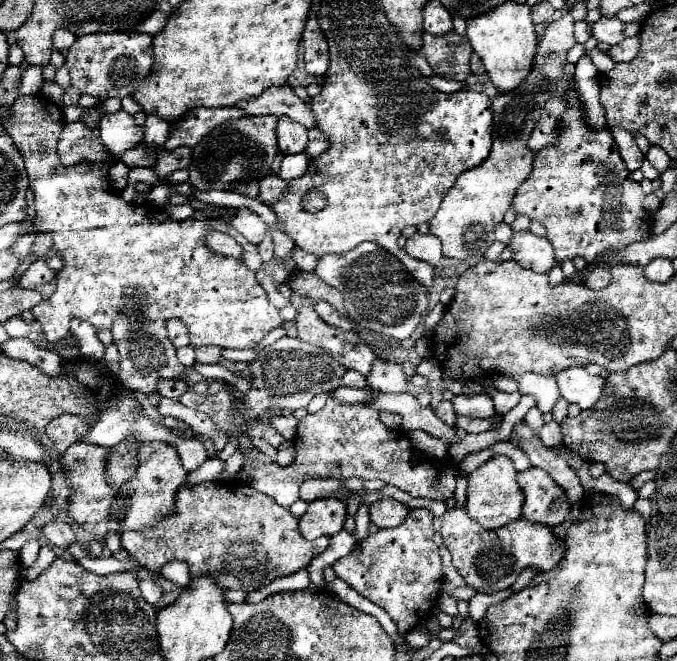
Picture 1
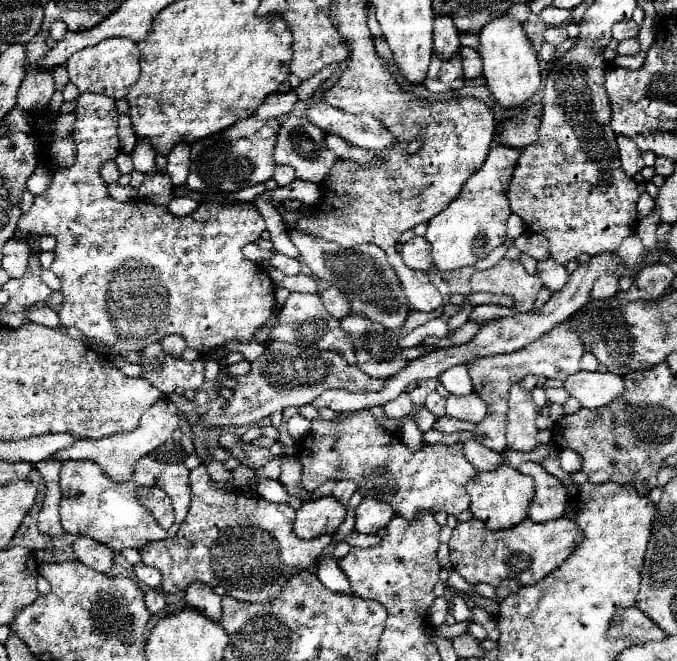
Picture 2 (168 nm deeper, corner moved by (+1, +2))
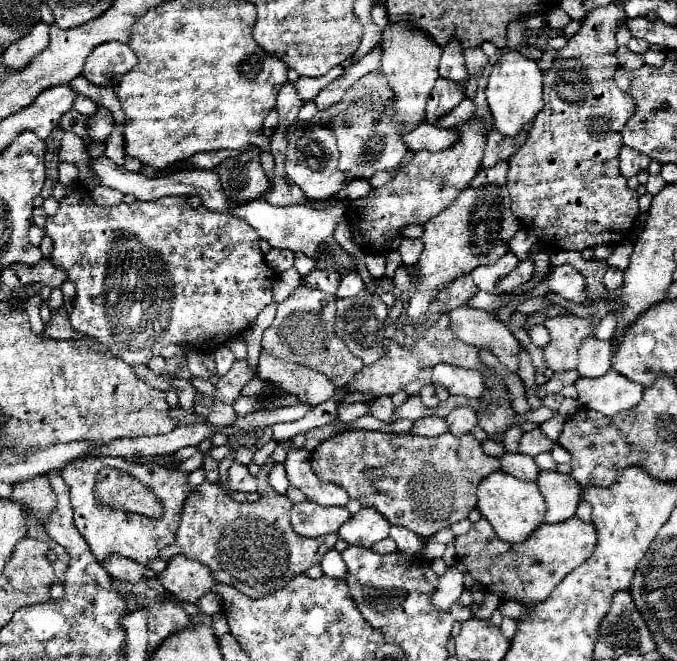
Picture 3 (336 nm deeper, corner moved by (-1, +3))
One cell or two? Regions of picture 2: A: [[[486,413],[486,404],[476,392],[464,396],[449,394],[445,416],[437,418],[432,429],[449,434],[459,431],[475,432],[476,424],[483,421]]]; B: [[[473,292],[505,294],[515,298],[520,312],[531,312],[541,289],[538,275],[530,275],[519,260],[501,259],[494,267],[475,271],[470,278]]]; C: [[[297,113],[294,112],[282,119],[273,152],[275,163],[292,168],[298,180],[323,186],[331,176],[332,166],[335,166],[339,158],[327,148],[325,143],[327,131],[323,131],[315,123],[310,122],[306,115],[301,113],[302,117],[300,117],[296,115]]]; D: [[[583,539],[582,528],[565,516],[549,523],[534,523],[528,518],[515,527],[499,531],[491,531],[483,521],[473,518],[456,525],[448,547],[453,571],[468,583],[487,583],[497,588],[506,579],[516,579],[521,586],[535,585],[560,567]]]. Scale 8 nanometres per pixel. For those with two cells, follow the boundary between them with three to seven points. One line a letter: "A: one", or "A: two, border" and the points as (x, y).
A: two, border (445, 416), (471, 421), (475, 424)
B: one
C: one
D: one

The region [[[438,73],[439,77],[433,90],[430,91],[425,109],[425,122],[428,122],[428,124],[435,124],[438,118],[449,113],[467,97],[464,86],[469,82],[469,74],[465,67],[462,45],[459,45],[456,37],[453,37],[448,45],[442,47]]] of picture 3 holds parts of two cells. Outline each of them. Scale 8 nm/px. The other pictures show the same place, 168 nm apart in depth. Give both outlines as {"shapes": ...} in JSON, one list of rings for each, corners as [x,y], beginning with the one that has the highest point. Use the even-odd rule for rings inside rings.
{"shapes":[[[[453,37],[448,45],[442,47],[438,68],[439,77],[453,81],[457,85],[467,85],[469,74],[465,67],[462,45]]],[[[438,77],[427,100],[425,122],[435,124],[438,118],[449,113],[466,97],[463,85],[457,85],[453,81],[447,81],[446,78]]]]}

